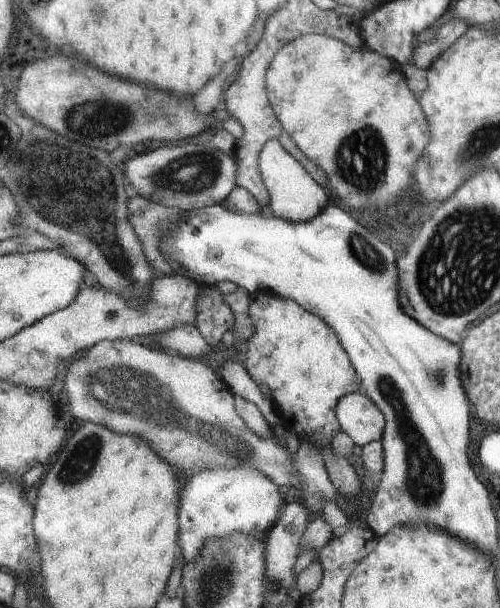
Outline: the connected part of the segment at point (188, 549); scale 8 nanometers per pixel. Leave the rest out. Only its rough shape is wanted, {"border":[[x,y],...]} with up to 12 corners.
{"border":[[251,466],[187,478],[179,510],[186,564],[209,539],[266,540],[285,506]]}

